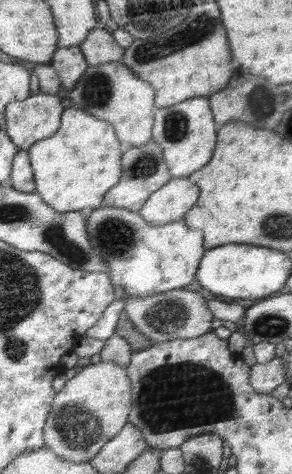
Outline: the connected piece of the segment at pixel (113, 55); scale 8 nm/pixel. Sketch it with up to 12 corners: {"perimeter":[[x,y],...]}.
{"perimeter":[[103,26],[78,46],[88,66],[119,61],[126,50]]}

